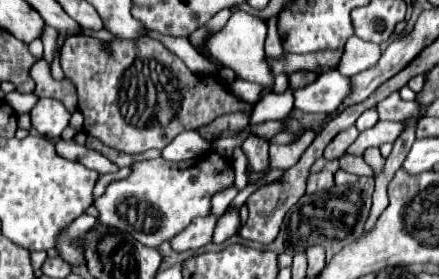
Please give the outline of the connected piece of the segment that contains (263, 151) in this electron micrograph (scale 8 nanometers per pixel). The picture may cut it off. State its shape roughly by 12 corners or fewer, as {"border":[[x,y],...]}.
{"border":[[247,136],[241,144],[255,172],[269,168],[269,142]]}

